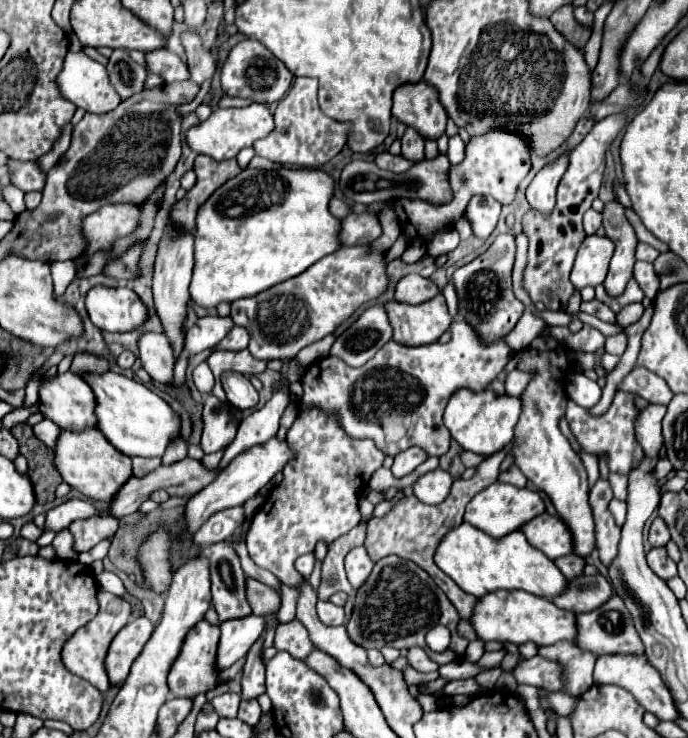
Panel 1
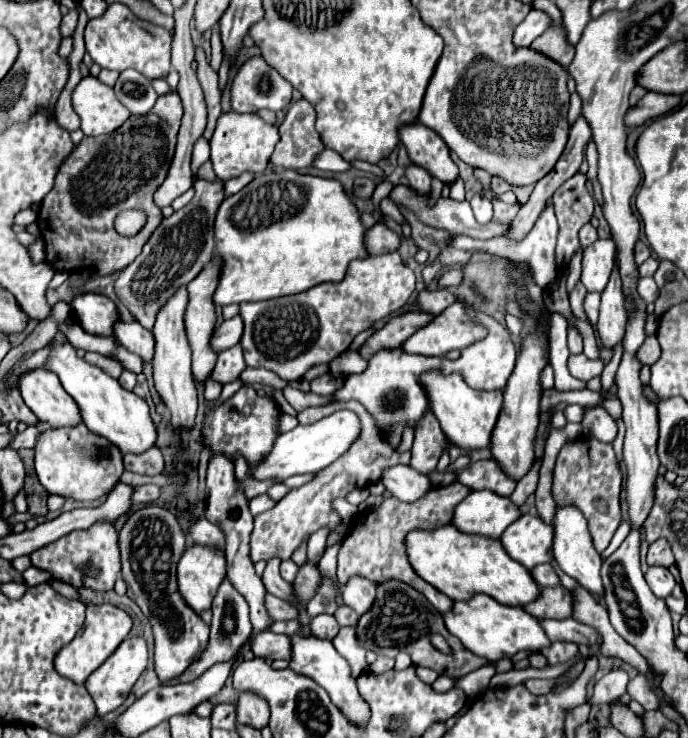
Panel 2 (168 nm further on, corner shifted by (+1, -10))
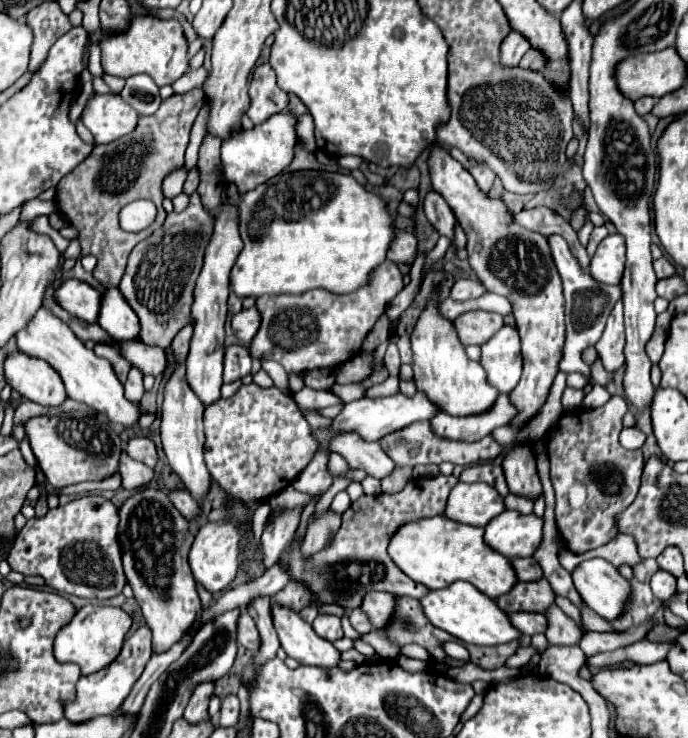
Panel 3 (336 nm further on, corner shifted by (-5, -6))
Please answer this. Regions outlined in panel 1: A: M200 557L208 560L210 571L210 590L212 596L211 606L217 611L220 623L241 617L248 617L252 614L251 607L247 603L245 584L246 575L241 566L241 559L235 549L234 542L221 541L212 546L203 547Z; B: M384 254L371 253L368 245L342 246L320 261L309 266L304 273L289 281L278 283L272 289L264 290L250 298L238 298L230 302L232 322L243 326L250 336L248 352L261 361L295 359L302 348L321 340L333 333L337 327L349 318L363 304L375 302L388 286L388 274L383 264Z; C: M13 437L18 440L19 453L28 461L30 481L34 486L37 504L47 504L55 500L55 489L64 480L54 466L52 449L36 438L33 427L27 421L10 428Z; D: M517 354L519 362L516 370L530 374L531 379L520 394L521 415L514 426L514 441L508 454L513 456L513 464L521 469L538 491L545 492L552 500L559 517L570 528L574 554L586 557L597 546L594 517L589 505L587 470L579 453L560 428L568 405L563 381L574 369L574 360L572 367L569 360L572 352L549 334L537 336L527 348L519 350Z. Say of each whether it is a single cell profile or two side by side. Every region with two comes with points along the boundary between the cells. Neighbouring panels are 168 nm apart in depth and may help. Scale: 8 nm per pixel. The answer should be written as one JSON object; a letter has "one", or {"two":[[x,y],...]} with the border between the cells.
{"A":"one","B":"one","C":"one","D":"one"}

